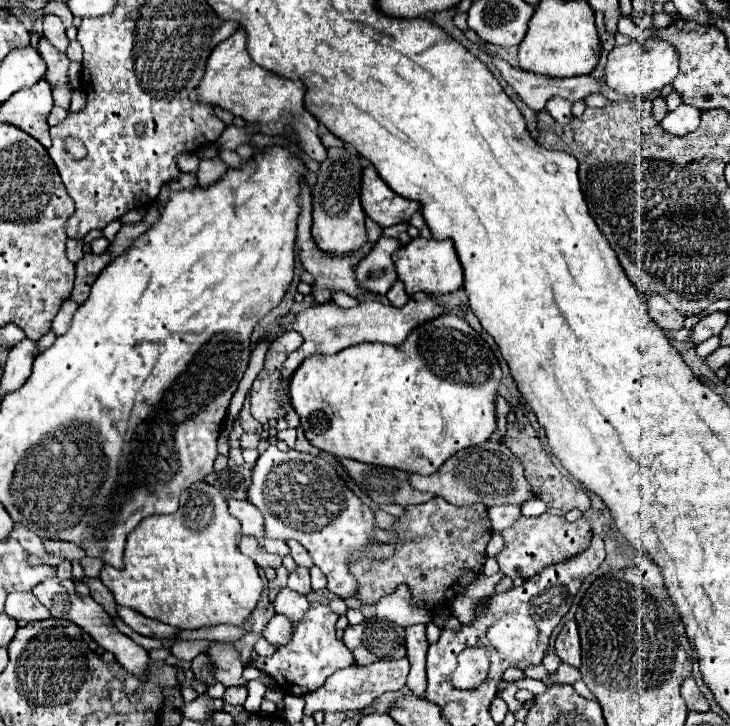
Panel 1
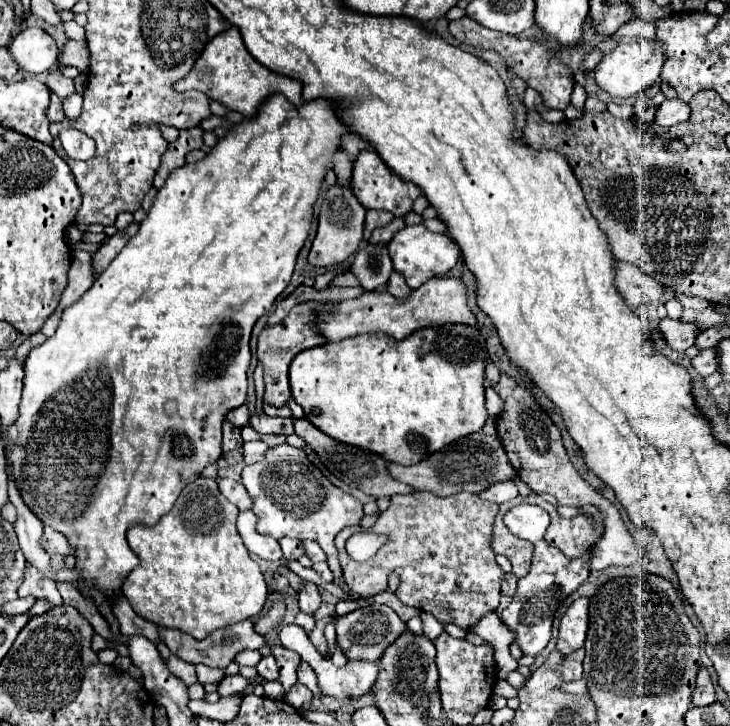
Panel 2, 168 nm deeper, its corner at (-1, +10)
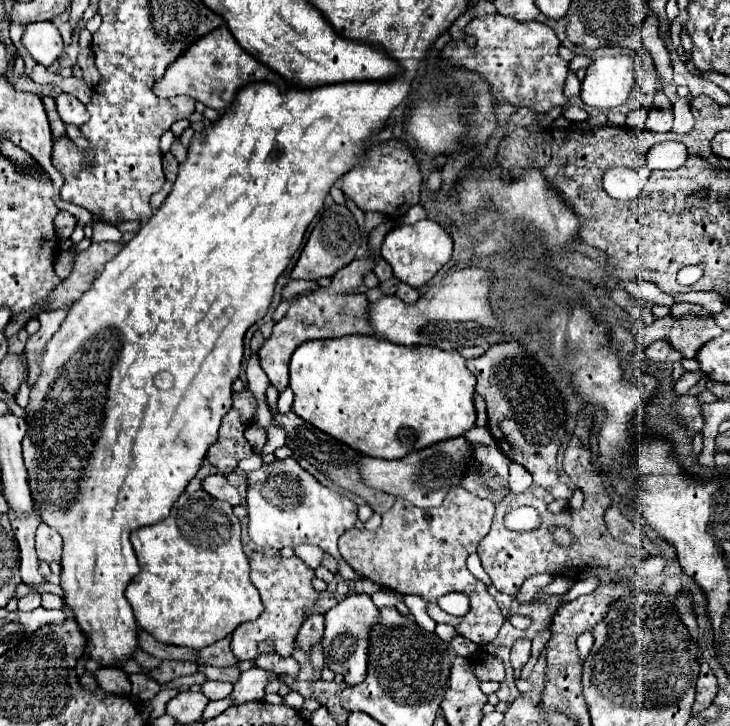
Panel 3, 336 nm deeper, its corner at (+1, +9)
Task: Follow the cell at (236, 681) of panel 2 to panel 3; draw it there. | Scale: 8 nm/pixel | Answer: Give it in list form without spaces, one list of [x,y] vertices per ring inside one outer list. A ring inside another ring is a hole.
[[[206,681],[206,683],[202,685],[202,693],[204,693],[208,699],[212,699],[212,701],[216,701],[216,699],[224,699],[224,697],[228,697],[228,695],[232,693],[232,683]]]

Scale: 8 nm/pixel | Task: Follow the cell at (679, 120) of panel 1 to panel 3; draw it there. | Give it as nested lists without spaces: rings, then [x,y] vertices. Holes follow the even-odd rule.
[[[660,93],[654,99],[654,107],[648,111],[648,121],[646,121],[646,129],[648,131],[656,131],[656,133],[666,133],[672,129],[672,103],[670,99]]]

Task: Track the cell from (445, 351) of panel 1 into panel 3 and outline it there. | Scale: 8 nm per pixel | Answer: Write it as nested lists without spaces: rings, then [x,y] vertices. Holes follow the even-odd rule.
[[[370,335],[306,341],[294,351],[290,361],[290,387],[294,391],[292,411],[358,453],[380,459],[402,459],[412,451],[460,437],[476,425],[476,379],[464,361],[466,359],[456,351],[442,351],[430,345],[404,347]]]

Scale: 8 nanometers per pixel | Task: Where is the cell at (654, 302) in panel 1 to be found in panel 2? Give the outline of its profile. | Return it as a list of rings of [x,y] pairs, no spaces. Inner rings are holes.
[[[626,262],[616,264],[616,286],[632,306],[658,306],[664,296],[662,284]]]

